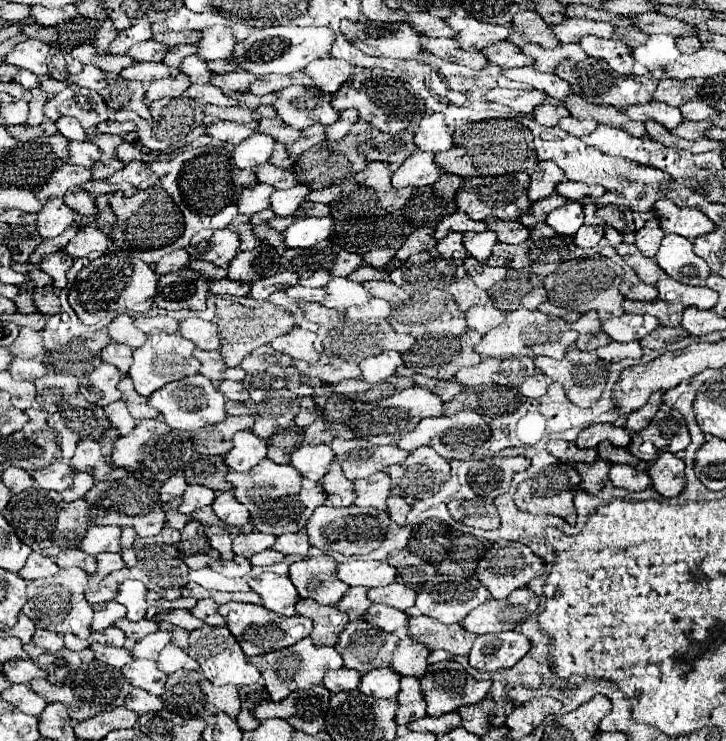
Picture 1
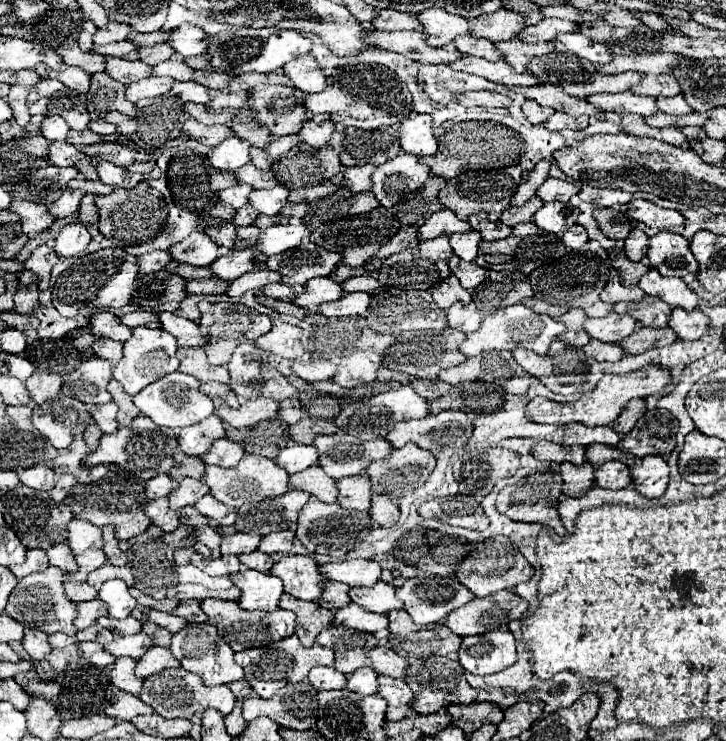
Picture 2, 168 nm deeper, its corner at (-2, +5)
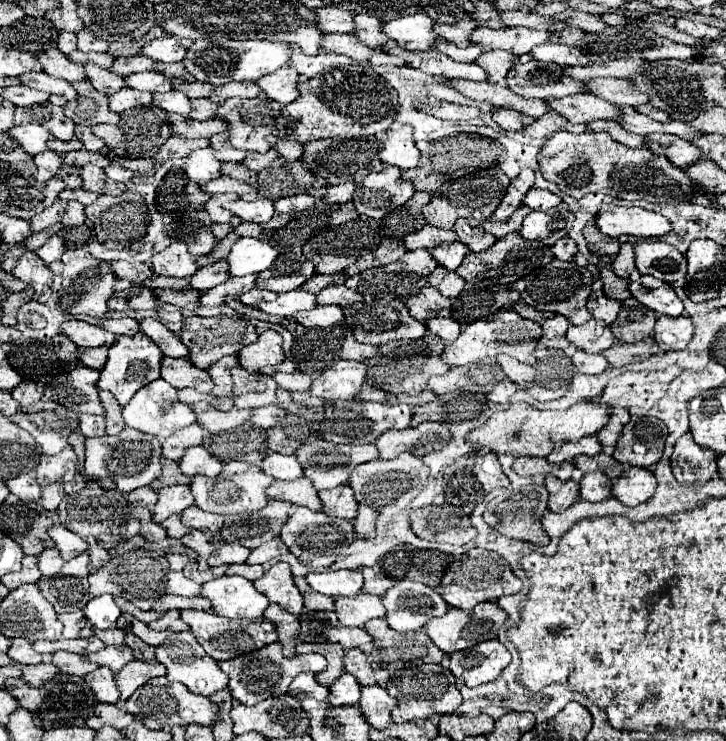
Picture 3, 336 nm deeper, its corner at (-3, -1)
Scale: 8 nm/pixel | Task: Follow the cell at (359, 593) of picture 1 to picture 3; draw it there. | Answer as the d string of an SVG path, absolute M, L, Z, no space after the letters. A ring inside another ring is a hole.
M295 576L295 586L303 594L303 604L305 604L307 610L335 610L335 602L327 596L321 596L315 590L311 590L311 586L307 586L305 578Z

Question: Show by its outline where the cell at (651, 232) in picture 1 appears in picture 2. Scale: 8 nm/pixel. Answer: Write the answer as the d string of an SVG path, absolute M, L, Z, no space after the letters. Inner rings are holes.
M634 228L630 232L630 236L626 238L626 244L624 244L624 250L626 250L626 256L630 260L642 260L648 252L648 234L640 228Z

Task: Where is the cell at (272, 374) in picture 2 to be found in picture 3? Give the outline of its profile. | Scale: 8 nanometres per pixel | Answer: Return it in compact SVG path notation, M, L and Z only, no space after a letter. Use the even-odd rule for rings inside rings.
M235 366L231 370L233 378L233 402L237 408L259 408L259 406L269 406L275 404L275 390L277 384L271 376L263 376L259 372L247 372L241 366Z

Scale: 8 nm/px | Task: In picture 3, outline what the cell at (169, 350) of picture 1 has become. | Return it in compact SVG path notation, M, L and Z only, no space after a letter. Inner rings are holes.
M137 332L135 336L119 336L113 346L109 348L107 354L107 362L101 370L101 376L97 380L97 386L101 390L111 392L117 402L121 406L125 406L131 396L135 394L135 390L139 390L139 386L145 386L147 382L153 382L155 378L159 378L159 362L163 356L159 356L159 348L141 332Z

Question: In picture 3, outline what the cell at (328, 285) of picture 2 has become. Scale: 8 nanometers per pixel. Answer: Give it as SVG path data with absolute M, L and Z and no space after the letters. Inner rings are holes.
M291 290L287 294L279 294L273 302L255 302L257 310L263 310L267 314L291 318L301 310L311 310L315 308L315 296L305 290Z

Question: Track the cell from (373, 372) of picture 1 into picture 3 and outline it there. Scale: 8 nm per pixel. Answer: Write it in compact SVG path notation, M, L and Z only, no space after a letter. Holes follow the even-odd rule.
M339 360L333 368L323 370L315 376L309 396L319 396L325 400L349 400L359 394L359 388L365 382L367 366L363 362Z

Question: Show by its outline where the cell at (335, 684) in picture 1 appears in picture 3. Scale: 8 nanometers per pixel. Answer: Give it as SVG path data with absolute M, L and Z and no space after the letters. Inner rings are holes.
M299 674L291 686L289 686L289 694L297 696L299 700L311 696L315 700L327 700L327 688L321 686L319 682L315 682L315 674Z

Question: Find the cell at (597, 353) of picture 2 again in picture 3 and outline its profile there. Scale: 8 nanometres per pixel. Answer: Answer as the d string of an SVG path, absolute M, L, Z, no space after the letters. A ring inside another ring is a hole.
M577 350L571 360L575 370L581 374L601 374L607 368L607 360L601 354L591 356L591 354L583 354L583 350Z

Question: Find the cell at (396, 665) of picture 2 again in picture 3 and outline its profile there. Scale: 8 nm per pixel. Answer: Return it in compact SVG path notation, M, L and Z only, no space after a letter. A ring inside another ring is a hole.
M359 648L347 650L347 654L343 658L343 668L345 668L345 672L353 674L361 686L375 684L375 670L365 660L365 654Z

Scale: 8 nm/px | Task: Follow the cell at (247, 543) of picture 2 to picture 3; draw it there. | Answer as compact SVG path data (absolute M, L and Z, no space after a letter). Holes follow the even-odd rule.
M223 544L219 548L215 548L215 552L209 556L207 564L209 566L221 566L221 564L237 564L237 562L245 562L249 556L249 550L239 546L239 544Z

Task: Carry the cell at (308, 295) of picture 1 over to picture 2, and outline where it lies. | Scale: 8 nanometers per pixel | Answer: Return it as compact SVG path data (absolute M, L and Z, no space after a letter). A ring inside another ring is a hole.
M270 284L270 286L266 286L262 292L266 294L266 296L270 296L270 298L278 298L278 300L288 300L288 298L292 298L292 296L298 296L300 294L300 288L302 288L302 292L304 292L304 286L288 286L288 284Z

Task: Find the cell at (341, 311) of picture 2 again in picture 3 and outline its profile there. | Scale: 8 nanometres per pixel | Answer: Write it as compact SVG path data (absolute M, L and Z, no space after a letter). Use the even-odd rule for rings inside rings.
M317 306L309 312L299 312L293 318L306 328L326 328L331 324L339 324L343 320L343 312L339 306Z

